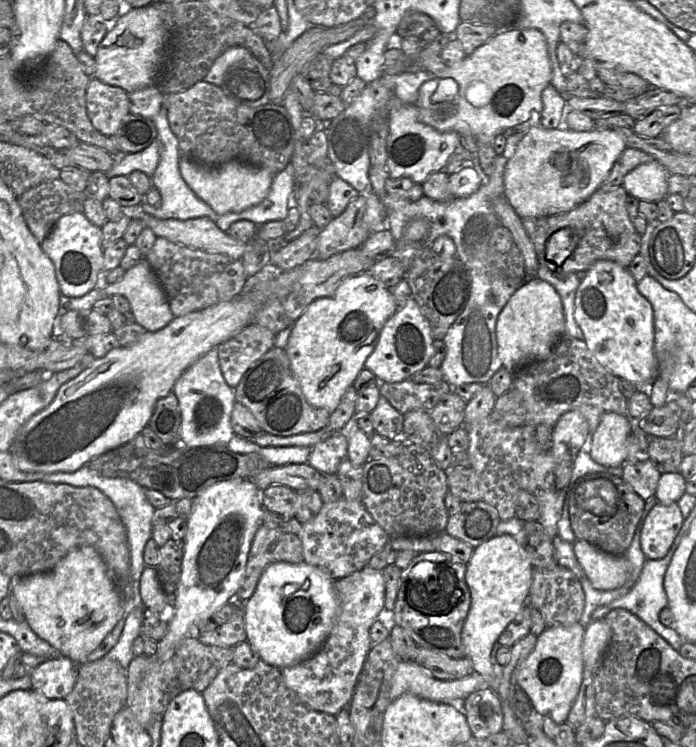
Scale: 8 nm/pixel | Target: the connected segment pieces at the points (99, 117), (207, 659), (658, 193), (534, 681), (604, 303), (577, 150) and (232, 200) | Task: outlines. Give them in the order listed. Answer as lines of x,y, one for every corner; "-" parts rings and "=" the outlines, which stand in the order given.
92,77
86,89
86,110
94,128
112,136
129,113
127,96
122,88
=
186,637
177,646
173,656
165,661
158,662
153,657
137,655
132,658
127,668
127,698
125,708
129,710
136,722
145,730
156,719
162,718
169,703
181,692
194,689
203,692
215,679
218,673
232,663
233,649
214,645
205,645
196,637
=
657,160
641,164
630,171
622,187
629,196
639,200
659,202
668,195
669,171
=
575,623
568,627
547,628
538,636
531,653
518,667
516,685
530,698
533,708
558,724
567,721
583,677
582,643
585,628
=
611,260
595,262
585,273
575,295
574,316
584,334
584,341
596,359
612,374
634,384
650,396
657,377
658,360
655,353
654,311
652,304
640,294
637,282
627,268
=
532,126
506,164
504,196
521,219
563,214
599,189
626,148
625,136
613,130
576,132
=
181,156
179,171
188,187
217,214
240,212
259,204
267,196
274,178
269,171
239,160
208,168

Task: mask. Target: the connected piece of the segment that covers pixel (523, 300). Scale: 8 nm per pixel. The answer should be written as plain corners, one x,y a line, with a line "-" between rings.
536,277
527,279
497,318
496,341
502,367
515,373
527,364
547,359
564,335
565,317
559,294
549,283

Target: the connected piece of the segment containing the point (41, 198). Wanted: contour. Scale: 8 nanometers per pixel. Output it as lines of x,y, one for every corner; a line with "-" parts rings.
56,177
28,189
17,198
17,201
29,230
40,244
49,235
59,218
69,213
83,213
86,199
87,194
84,191
76,191

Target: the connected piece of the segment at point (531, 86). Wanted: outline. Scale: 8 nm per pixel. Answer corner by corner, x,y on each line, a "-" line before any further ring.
512,27
509,30
500,30
492,36
485,44
476,49
471,55
466,56
464,60
455,63
435,76
423,83
418,91
416,106
419,110
420,121
431,126
438,131
454,131
459,135
472,135
479,145
492,146
494,138
504,130
510,130
516,126
526,122
532,116
540,117
543,108
542,91
551,84
552,79
552,63
550,60
547,41
543,33
537,29
519,29

